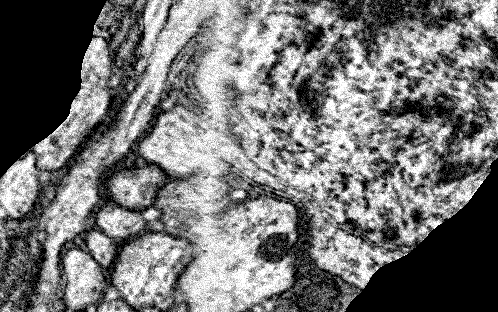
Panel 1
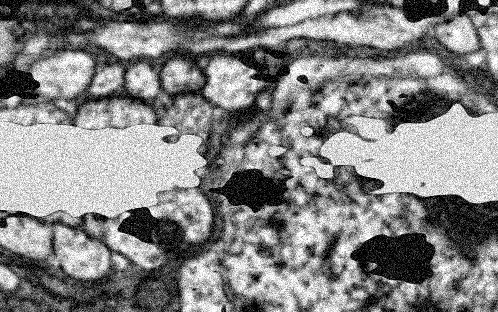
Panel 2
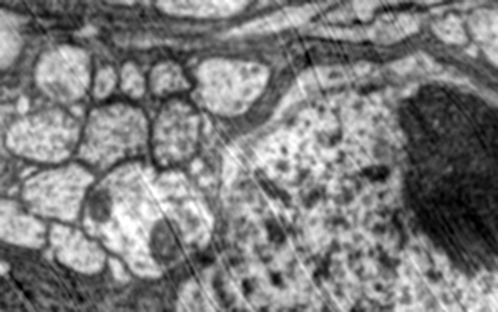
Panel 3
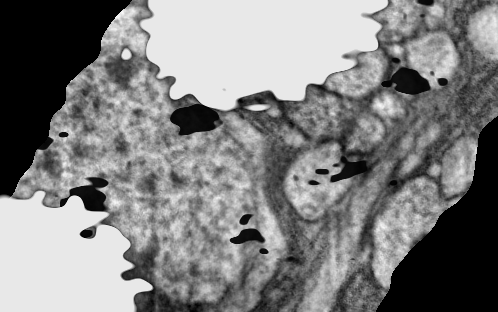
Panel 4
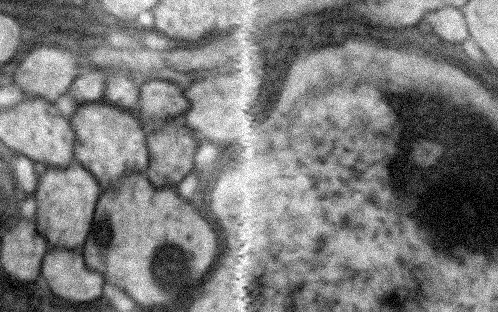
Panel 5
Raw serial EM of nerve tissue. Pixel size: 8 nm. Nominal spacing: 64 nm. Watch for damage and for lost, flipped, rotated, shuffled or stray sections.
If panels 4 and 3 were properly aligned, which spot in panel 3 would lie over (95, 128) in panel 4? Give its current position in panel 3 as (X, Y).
(325, 308)

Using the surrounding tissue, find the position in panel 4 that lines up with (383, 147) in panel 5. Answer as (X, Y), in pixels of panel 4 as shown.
(163, 271)

